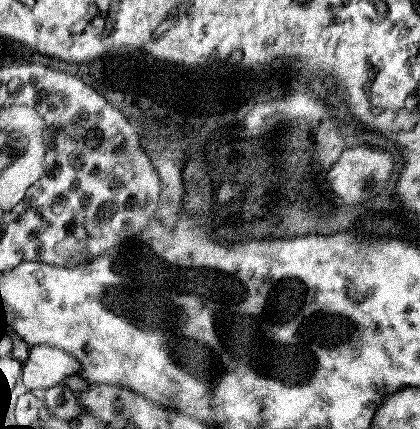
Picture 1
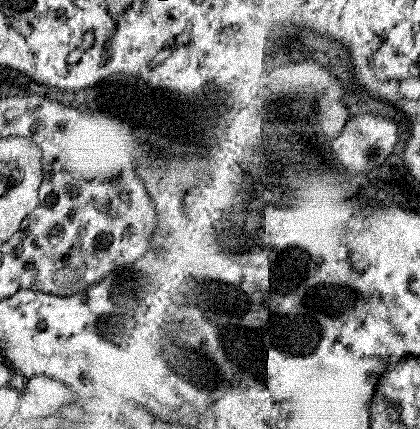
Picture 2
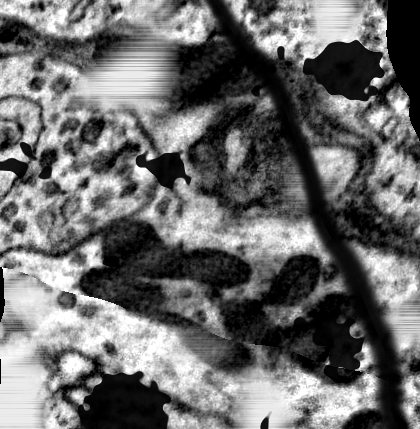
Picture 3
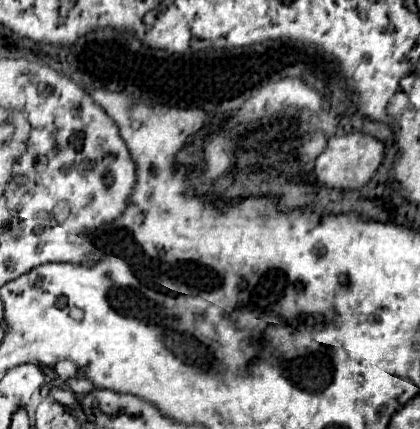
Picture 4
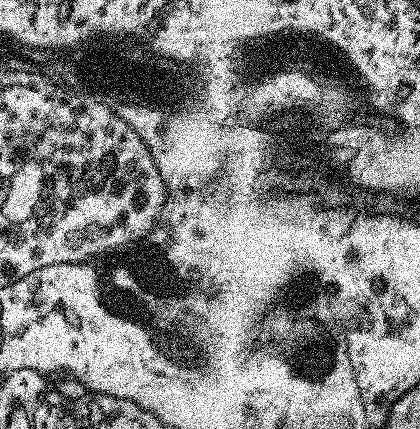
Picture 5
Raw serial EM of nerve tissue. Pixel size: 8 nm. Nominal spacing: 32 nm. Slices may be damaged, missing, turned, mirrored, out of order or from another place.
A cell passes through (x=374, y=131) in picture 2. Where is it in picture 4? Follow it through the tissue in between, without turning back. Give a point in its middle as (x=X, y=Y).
(x=348, y=164)

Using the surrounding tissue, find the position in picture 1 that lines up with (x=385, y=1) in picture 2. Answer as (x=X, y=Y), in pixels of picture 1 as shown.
(x=382, y=31)

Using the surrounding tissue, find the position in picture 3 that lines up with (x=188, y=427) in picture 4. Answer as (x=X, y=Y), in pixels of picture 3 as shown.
(x=204, y=420)

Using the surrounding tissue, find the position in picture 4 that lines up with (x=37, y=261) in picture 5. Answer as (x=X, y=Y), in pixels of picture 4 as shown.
(x=39, y=256)

